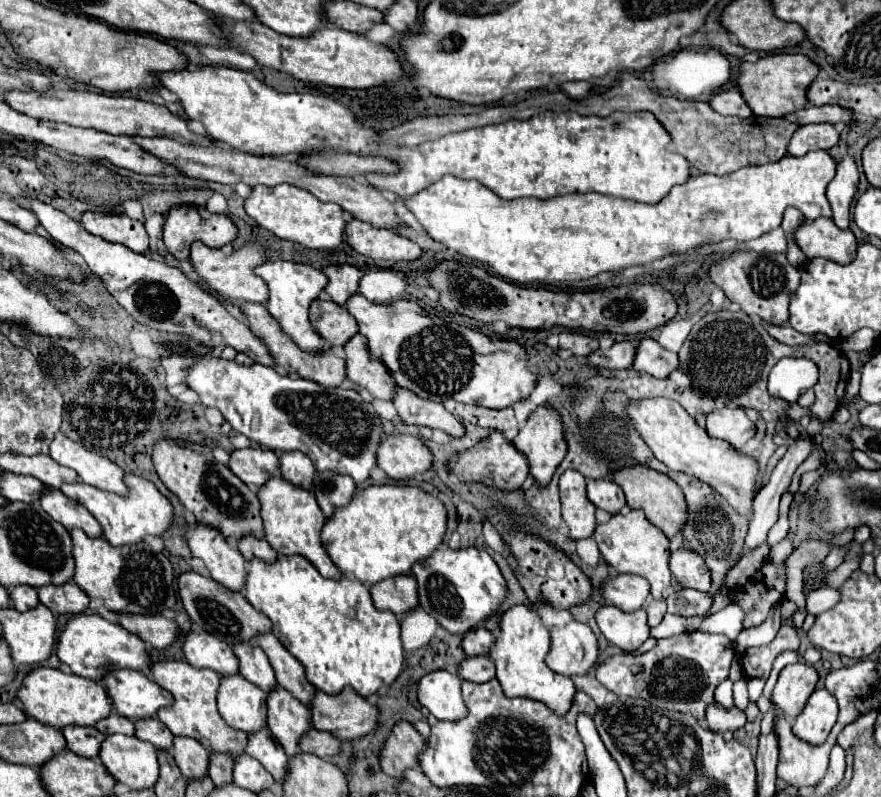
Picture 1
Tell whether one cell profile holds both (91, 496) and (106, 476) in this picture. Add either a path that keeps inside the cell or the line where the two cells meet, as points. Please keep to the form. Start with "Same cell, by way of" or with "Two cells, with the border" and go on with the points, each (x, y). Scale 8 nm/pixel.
Two cells, with the border (79, 479), (83, 483), (98, 487), (103, 491), (122, 495), (128, 494), (128, 489), (124, 482), (124, 474)

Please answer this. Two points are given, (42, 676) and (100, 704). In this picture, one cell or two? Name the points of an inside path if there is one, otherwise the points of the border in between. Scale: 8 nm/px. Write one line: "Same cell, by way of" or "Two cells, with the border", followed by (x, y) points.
Same cell, by way of (53, 681), (88, 702)

